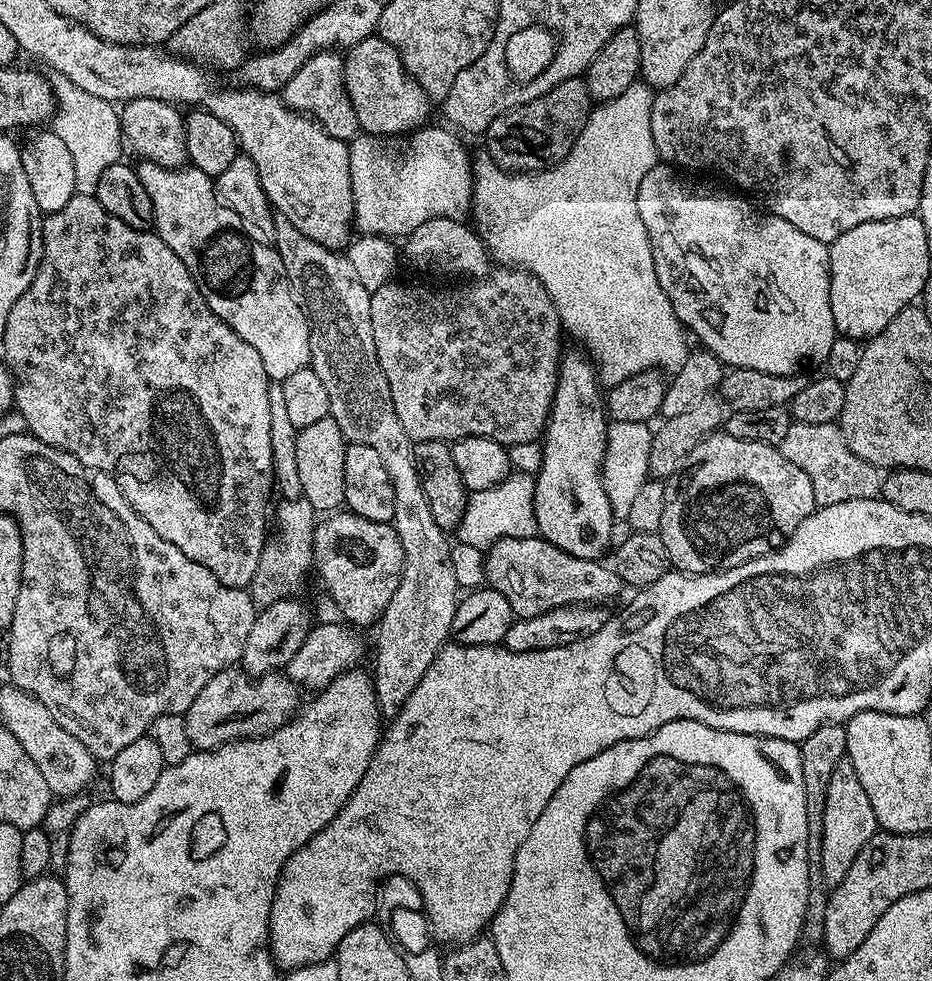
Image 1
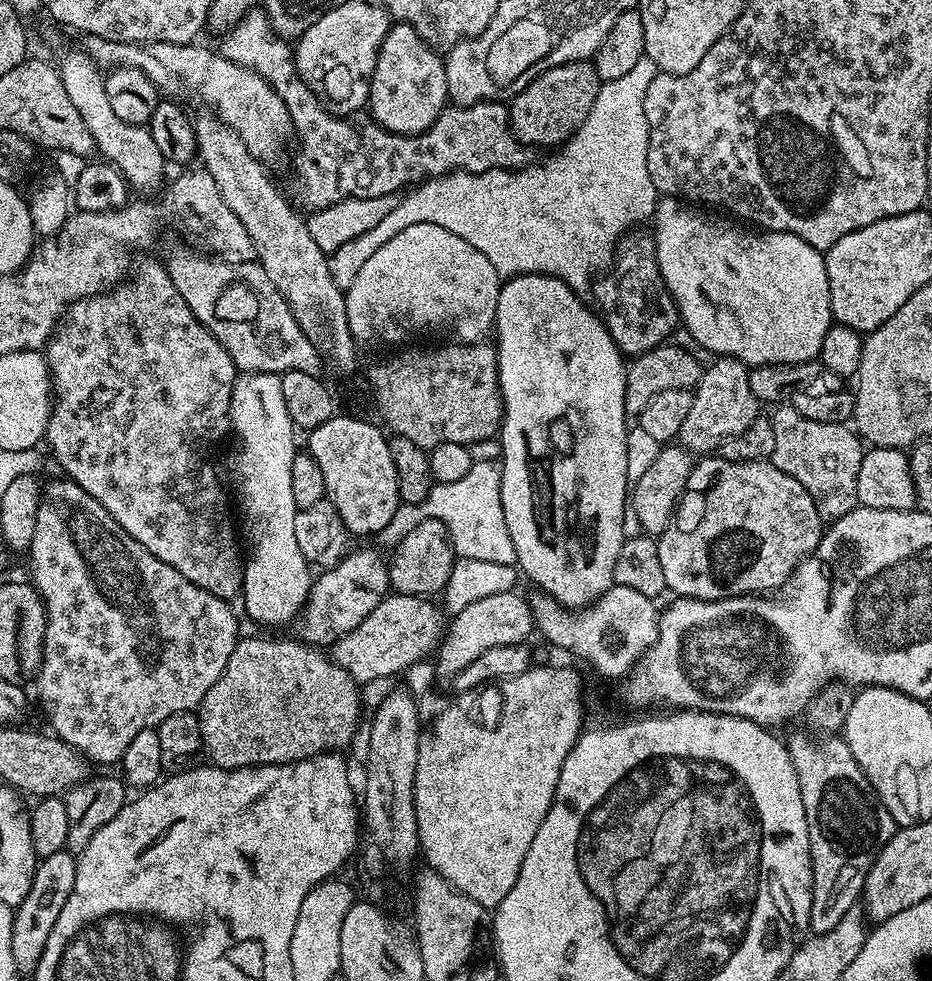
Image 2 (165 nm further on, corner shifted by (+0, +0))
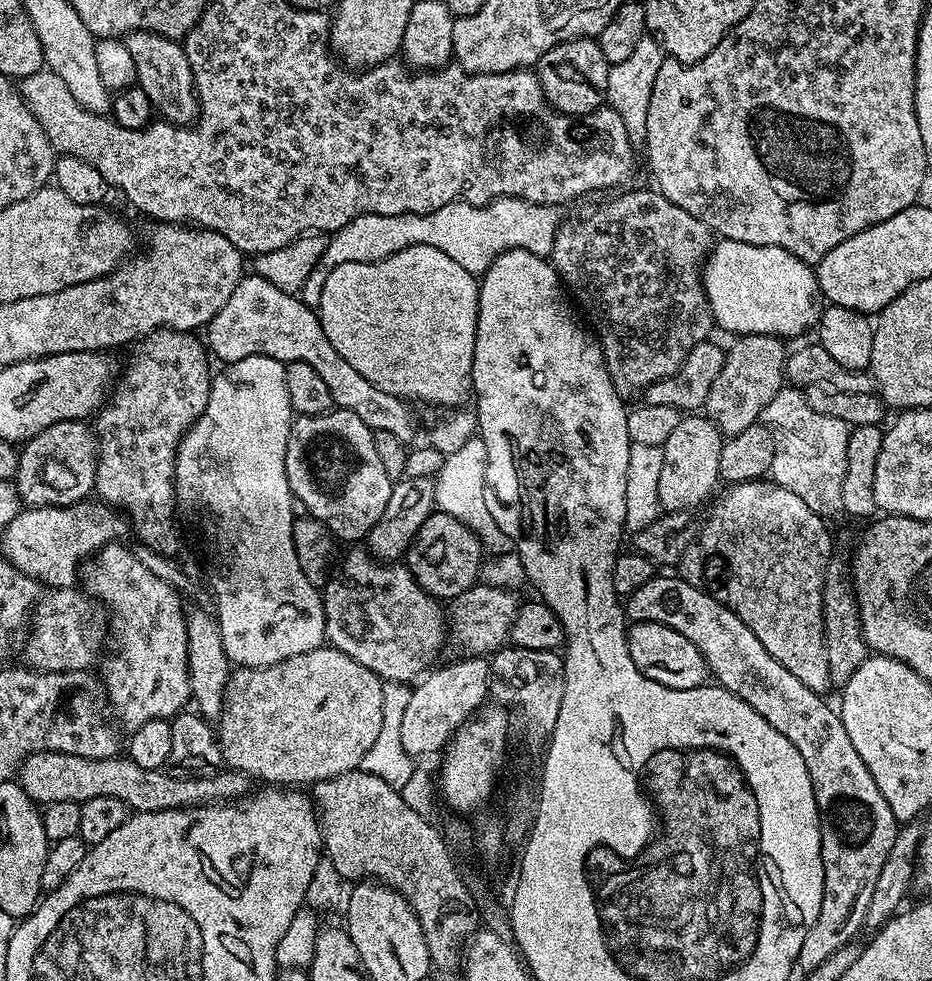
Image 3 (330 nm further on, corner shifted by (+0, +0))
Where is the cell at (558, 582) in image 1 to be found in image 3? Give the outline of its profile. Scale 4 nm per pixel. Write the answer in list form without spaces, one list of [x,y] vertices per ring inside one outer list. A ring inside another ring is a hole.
[[[641,620],[627,629],[626,641],[634,666],[638,666],[638,670],[646,678],[667,688],[690,690],[705,687],[707,680],[704,679],[709,679],[710,676],[708,661],[704,659],[698,646],[694,646],[690,638],[682,638],[678,630],[670,630],[670,626],[656,624],[653,620]]]

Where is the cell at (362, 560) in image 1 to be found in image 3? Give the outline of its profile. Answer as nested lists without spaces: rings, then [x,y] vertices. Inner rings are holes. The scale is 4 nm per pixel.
[[[439,510],[433,511],[422,522],[406,553],[406,567],[412,571],[418,586],[422,586],[429,596],[444,602],[451,602],[477,583],[481,563],[480,539],[465,524],[458,522],[458,518],[445,516]]]

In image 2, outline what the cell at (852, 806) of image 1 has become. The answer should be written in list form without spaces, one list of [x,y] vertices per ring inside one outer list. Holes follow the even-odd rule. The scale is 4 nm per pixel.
[[[804,732],[787,737],[786,747],[798,774],[810,834],[812,901],[808,927],[815,934],[826,934],[846,918],[851,908],[861,903],[866,874],[870,874],[870,866],[876,861],[881,846],[890,842],[898,826],[858,766],[854,754],[850,754],[847,742],[836,734],[817,738]]]

